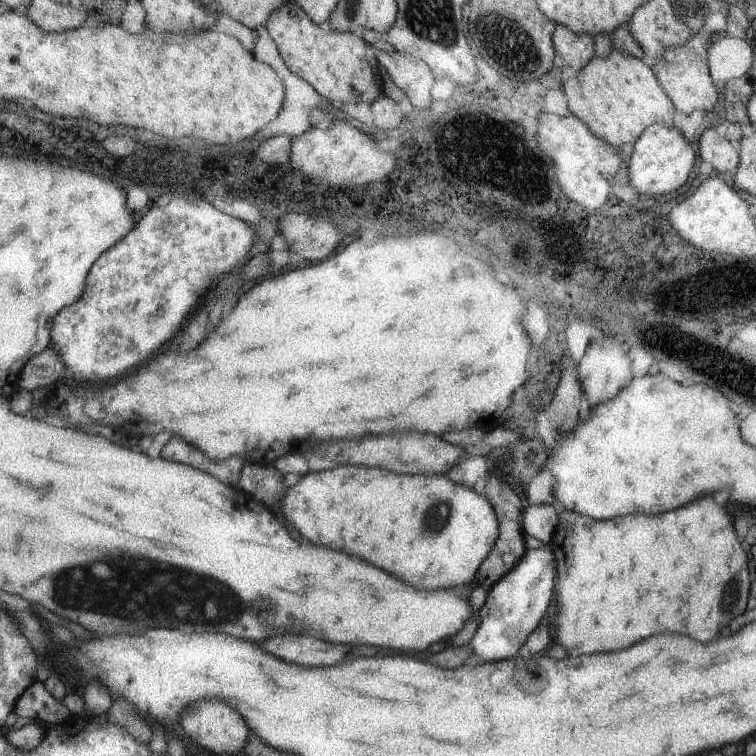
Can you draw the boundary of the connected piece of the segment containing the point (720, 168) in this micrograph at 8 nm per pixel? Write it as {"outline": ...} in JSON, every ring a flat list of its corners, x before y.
{"outline":[[706,128,701,132,697,154,702,161,709,162,719,174,733,170,740,162,736,145,719,135,714,128]]}

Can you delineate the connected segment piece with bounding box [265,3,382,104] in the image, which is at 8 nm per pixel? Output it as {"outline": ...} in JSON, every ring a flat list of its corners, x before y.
{"outline":[[284,3,267,18,266,29,275,43,277,52,287,67,287,70,301,80,308,82,324,101,337,100,343,104,365,102,371,104,381,92,381,81,379,80,378,62,375,62,375,49,356,35,355,31,349,33,338,33,329,28,329,23,317,25,304,10,295,3]]}

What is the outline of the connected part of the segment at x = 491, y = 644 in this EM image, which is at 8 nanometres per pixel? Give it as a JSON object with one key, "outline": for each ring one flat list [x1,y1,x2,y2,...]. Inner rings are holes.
{"outline":[[549,546,538,549,526,549,523,556,508,570,495,584,488,590,482,606,478,610,479,622,477,630,469,639,467,645,482,660,491,662,506,659,519,653,520,646,528,638,528,634,539,625,540,620,548,612,551,604,551,594,553,594,553,584,555,584,556,558,553,556]]}

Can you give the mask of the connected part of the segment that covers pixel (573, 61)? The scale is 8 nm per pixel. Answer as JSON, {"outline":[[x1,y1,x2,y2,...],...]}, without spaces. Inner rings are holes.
{"outline":[[556,25,555,32,552,33,552,45,557,54,564,60,564,67,571,66,575,70,583,69,594,56,594,44,592,38,586,34,577,34,563,25]]}

